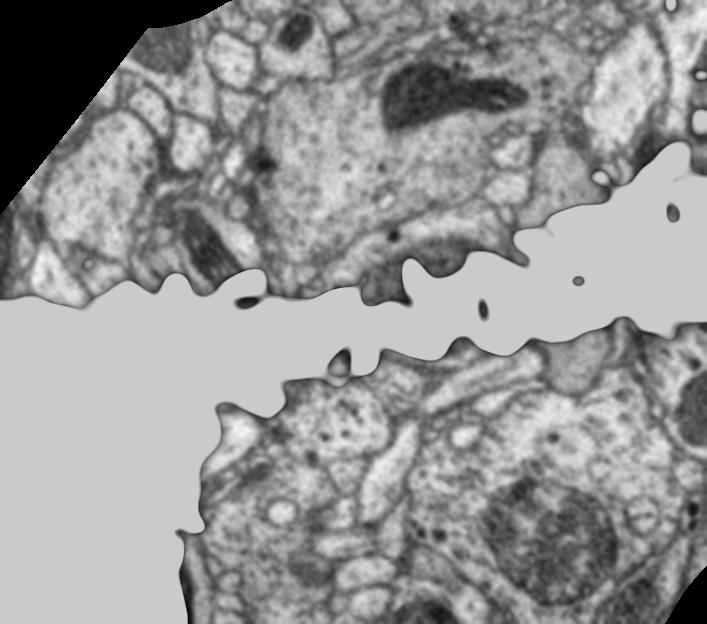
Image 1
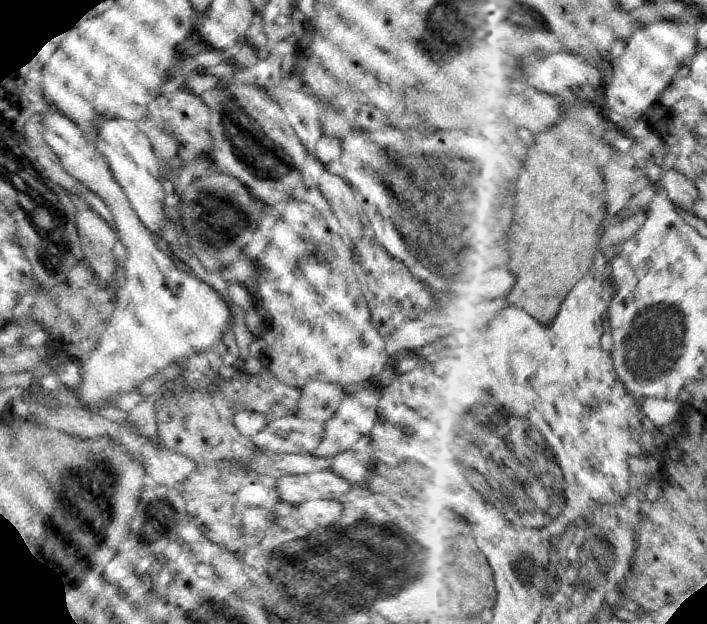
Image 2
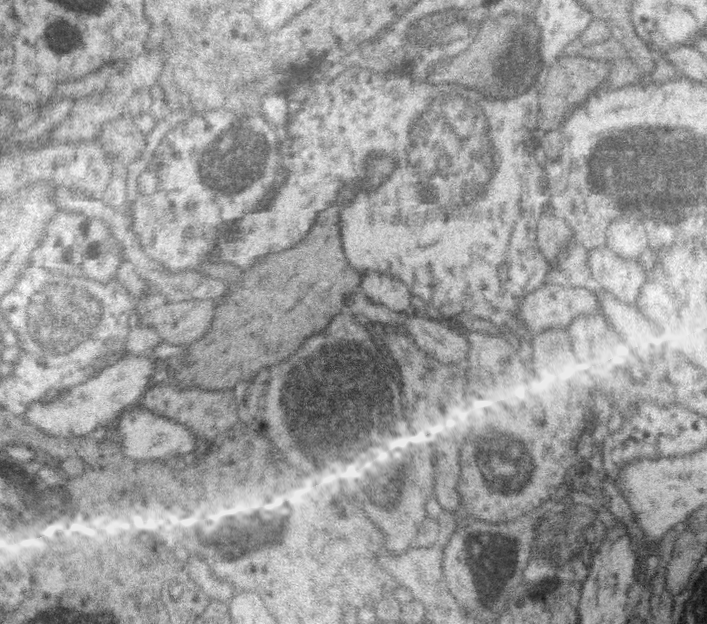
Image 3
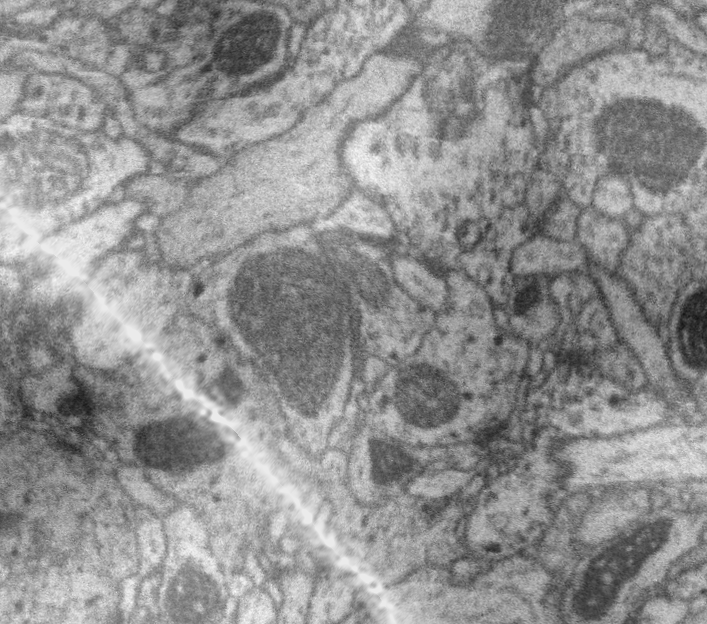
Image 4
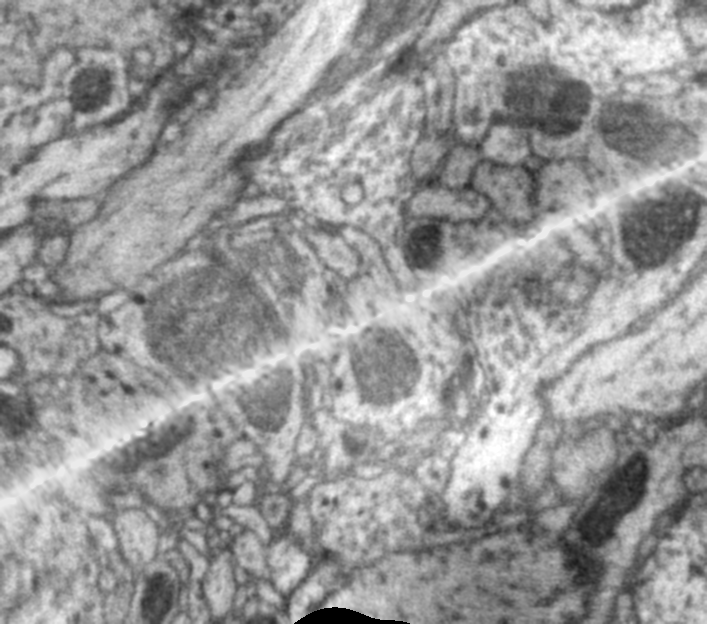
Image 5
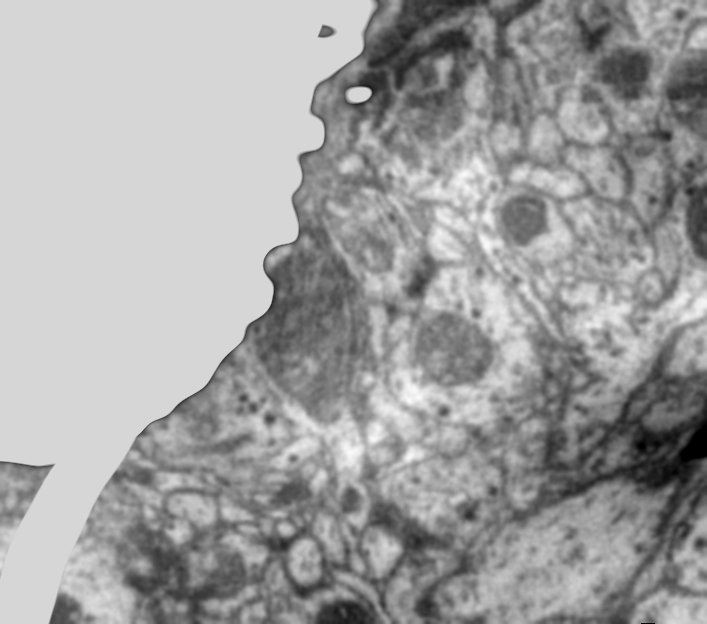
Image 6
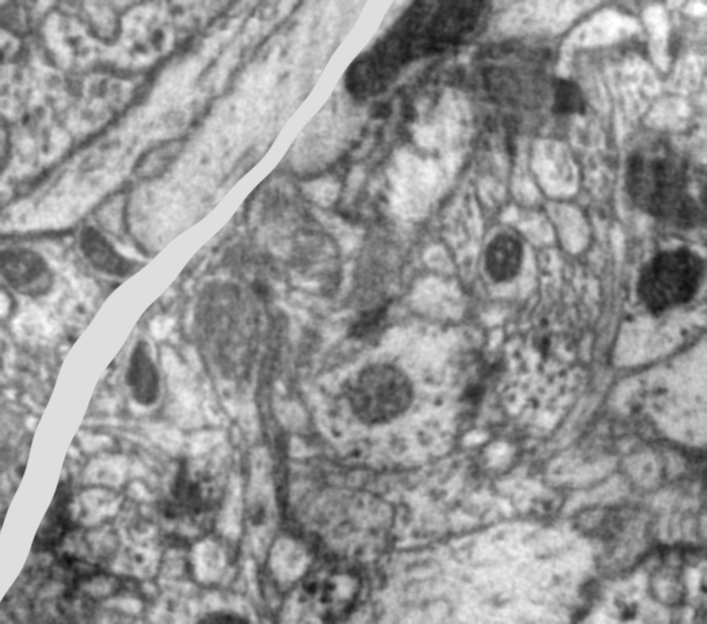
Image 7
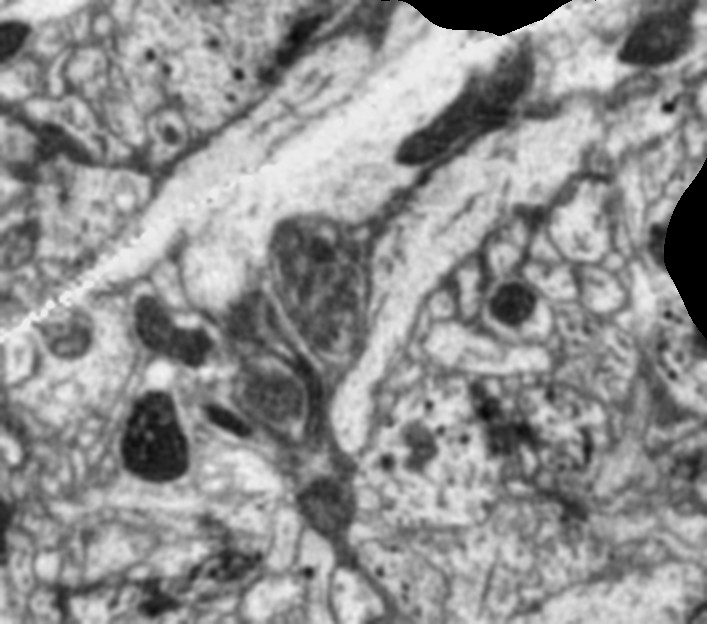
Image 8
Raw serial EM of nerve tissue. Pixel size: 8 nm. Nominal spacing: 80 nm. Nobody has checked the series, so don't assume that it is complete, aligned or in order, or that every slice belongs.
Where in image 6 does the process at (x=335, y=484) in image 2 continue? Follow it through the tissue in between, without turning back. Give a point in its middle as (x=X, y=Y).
(x=605, y=168)

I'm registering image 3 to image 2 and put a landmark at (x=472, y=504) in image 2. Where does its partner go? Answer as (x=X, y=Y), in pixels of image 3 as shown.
(x=515, y=146)

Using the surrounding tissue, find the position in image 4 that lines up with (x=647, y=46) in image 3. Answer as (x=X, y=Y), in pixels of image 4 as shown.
(x=659, y=17)

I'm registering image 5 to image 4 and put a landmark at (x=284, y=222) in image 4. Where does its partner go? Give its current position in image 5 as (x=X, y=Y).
(x=174, y=245)

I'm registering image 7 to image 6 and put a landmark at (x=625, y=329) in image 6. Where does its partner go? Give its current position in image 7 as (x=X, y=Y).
(x=551, y=378)

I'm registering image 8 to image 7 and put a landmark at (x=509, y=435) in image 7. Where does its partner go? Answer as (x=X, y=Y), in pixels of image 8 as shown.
(x=548, y=494)

